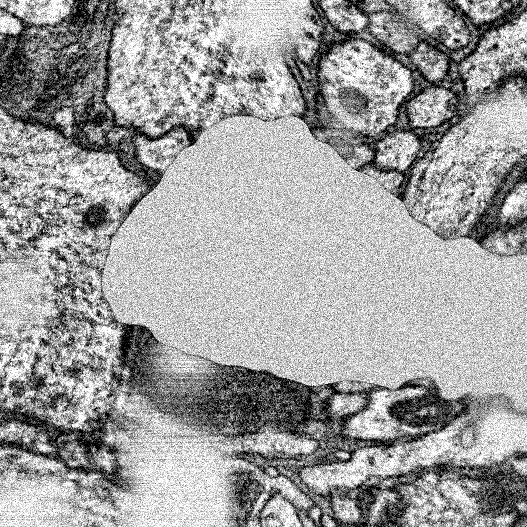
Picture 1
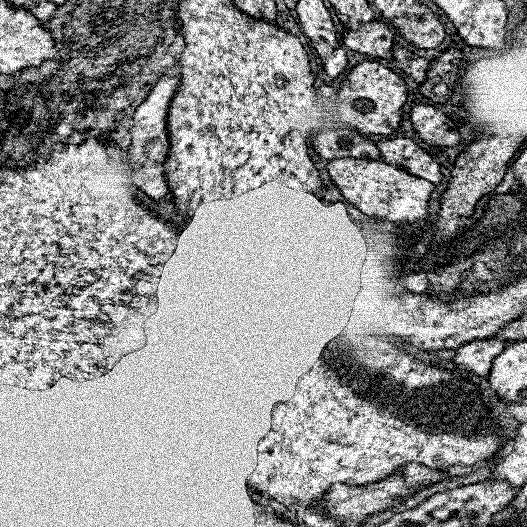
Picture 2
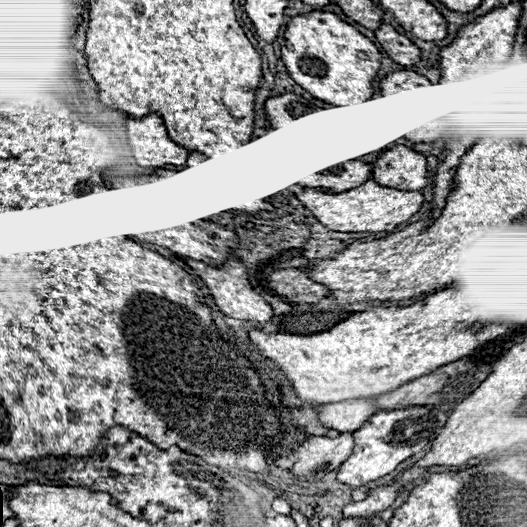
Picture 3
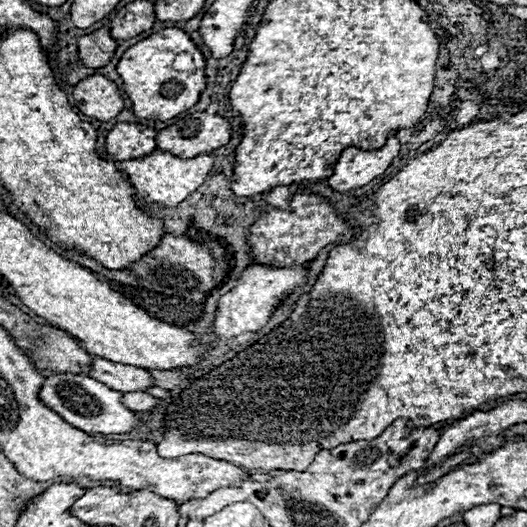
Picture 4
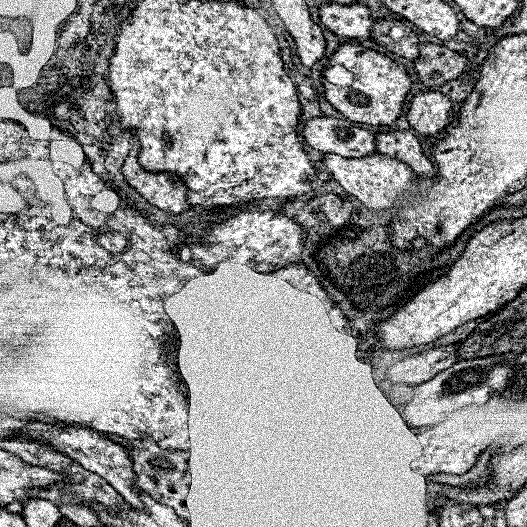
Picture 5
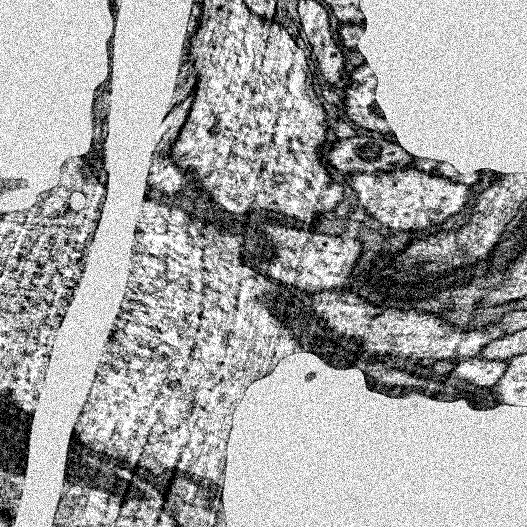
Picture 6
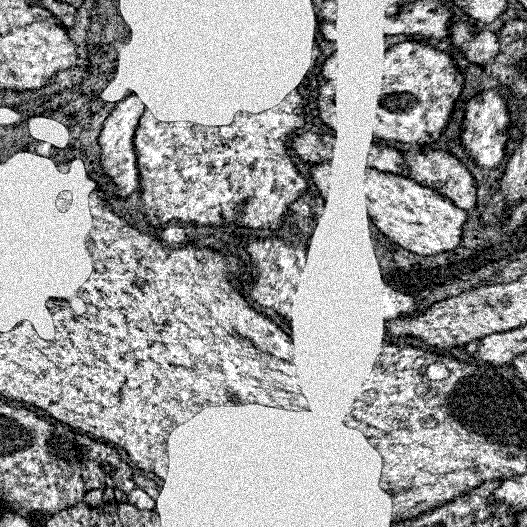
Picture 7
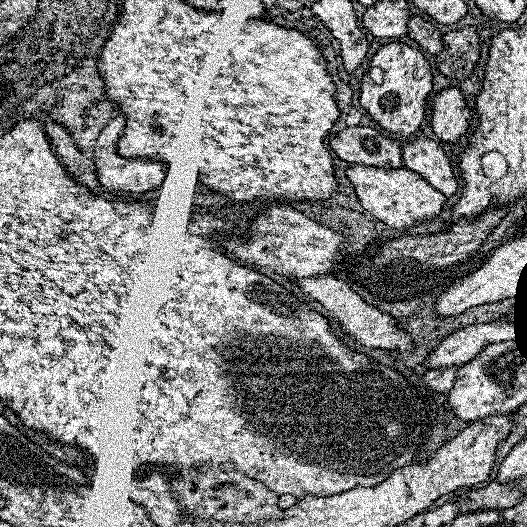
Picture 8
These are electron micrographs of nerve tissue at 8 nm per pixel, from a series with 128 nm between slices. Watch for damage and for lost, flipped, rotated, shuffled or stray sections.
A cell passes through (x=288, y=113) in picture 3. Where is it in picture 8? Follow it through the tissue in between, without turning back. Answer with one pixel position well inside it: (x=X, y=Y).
(x=362, y=147)

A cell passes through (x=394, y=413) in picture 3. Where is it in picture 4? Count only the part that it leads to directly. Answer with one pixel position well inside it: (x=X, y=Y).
(x=94, y=408)

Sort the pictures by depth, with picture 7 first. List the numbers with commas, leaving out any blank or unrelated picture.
7, 2, 6, 8, 5, 4, 1, 3

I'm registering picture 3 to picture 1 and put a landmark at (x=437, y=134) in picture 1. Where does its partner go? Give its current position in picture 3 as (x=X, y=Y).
(x=448, y=150)

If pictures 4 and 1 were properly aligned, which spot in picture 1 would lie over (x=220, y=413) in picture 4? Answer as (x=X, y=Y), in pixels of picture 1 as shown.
(x=292, y=412)

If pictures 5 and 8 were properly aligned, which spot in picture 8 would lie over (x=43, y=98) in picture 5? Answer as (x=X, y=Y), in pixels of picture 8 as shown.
(x=10, y=88)

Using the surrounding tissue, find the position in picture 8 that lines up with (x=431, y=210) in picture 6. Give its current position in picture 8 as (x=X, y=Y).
(x=423, y=217)

